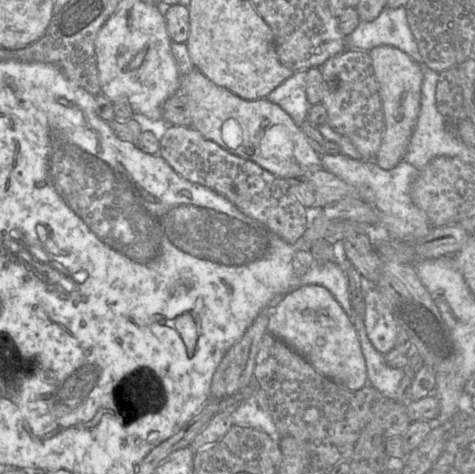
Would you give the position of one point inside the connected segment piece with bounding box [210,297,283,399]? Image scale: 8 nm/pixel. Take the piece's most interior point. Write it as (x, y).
(236, 369)

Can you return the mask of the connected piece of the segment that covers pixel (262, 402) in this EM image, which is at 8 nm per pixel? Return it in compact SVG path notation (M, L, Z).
M255 388L251 397L231 414L231 420L233 425L251 427L265 432L279 445L281 435L270 413L266 394L261 388Z

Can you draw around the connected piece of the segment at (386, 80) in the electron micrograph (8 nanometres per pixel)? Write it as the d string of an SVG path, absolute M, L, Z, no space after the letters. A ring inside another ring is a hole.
M376 46L369 51L378 83L384 112L384 135L374 162L384 170L391 170L401 161L407 151L410 137L420 111L423 72L421 65L409 55L393 46Z

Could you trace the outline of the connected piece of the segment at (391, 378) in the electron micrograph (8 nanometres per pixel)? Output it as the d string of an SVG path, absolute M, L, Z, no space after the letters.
M371 341L366 342L366 347L361 348L366 361L368 384L384 396L397 400L397 390L404 377L404 370L387 366L384 355L375 349Z

